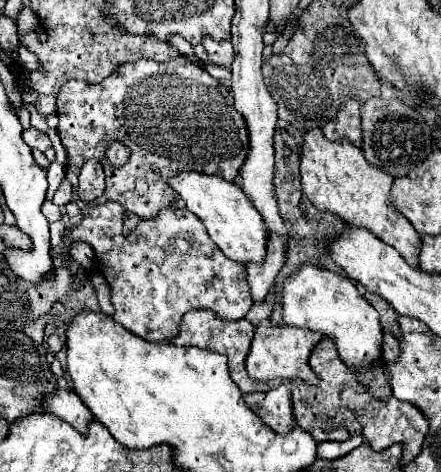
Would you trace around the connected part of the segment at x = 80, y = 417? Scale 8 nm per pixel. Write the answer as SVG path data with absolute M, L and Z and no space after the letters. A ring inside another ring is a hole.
M58 390L58 394L48 396L48 412L72 424L80 434L88 434L88 422L94 422L92 412L72 390Z

